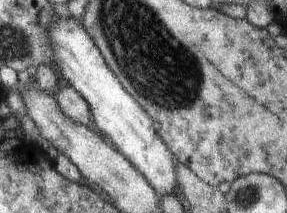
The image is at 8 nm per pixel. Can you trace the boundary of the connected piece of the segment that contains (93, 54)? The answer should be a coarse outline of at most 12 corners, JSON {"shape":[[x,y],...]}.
{"shape":[[71,16],[49,31],[54,67],[152,188],[176,184],[151,118]]}

